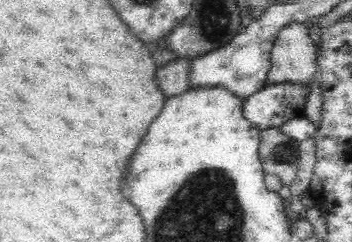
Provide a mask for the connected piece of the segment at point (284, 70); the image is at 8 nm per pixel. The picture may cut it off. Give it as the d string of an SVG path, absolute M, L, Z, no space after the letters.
M292 22L274 41L267 84L309 84L314 78L315 65L316 48L310 38L308 23Z

